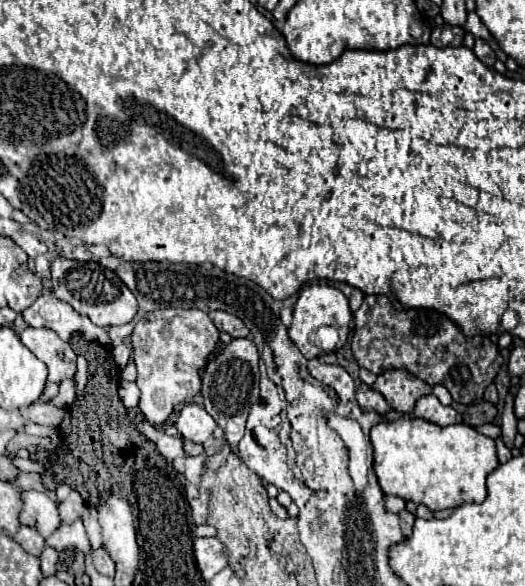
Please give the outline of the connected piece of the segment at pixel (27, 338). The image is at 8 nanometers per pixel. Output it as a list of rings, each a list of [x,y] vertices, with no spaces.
[[[28,326],[20,332],[22,344],[48,366],[48,382],[62,382],[76,372],[76,354],[68,342],[62,342],[50,328]]]

